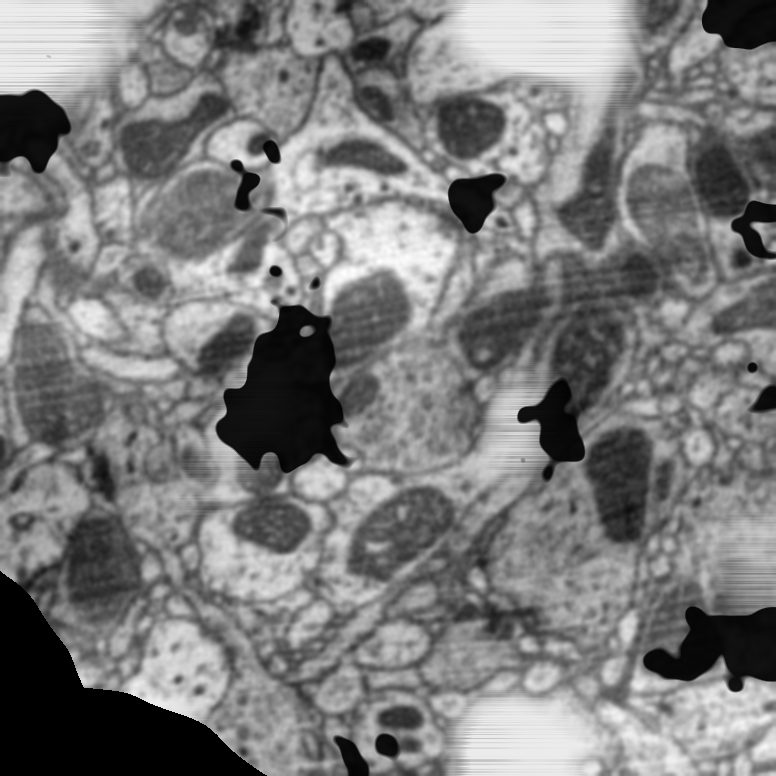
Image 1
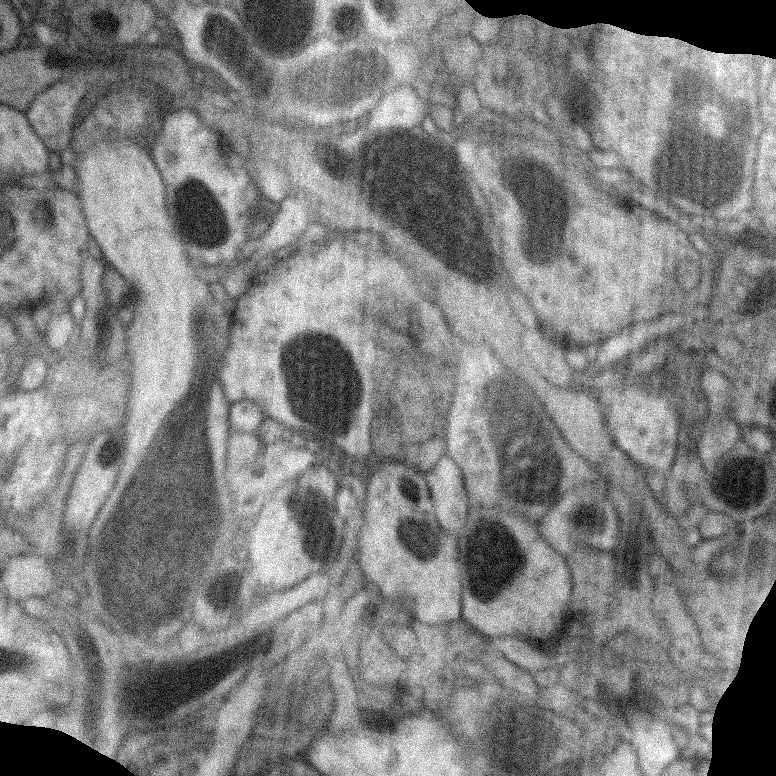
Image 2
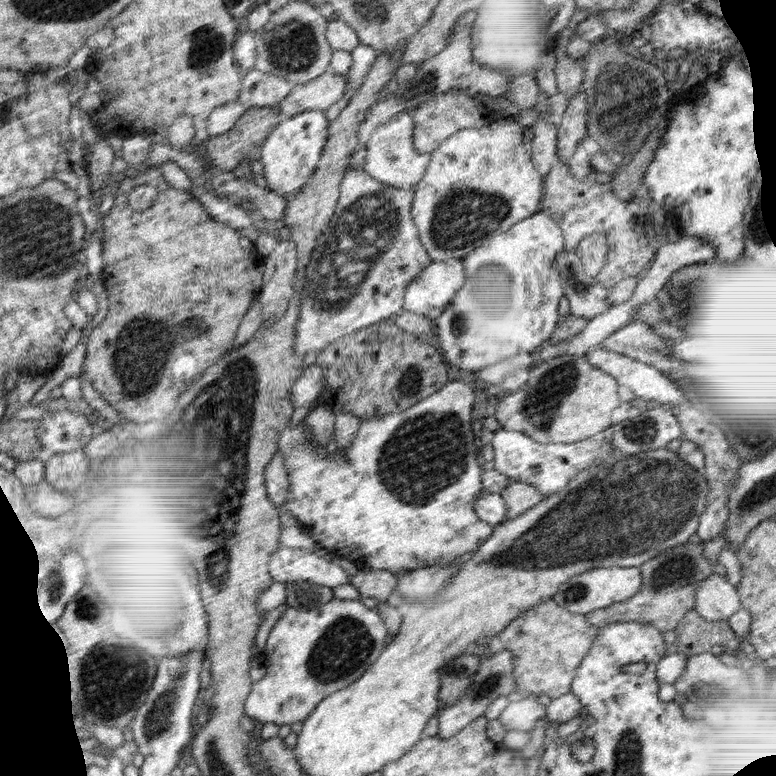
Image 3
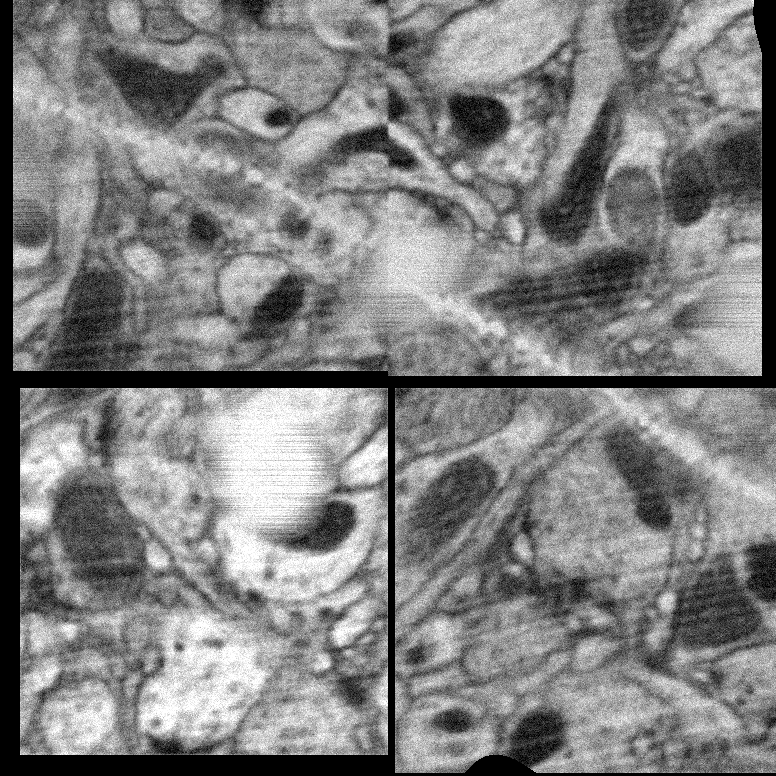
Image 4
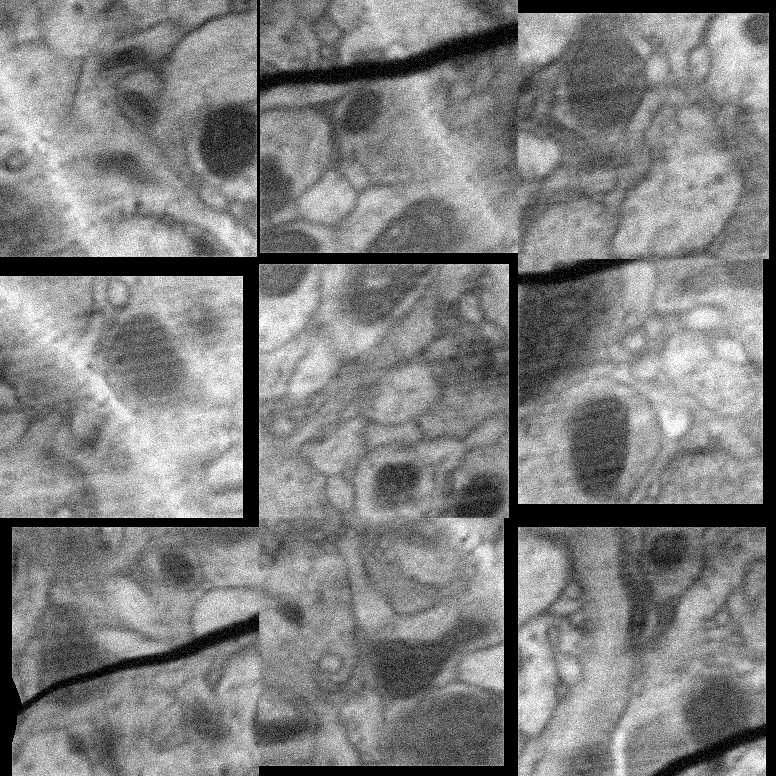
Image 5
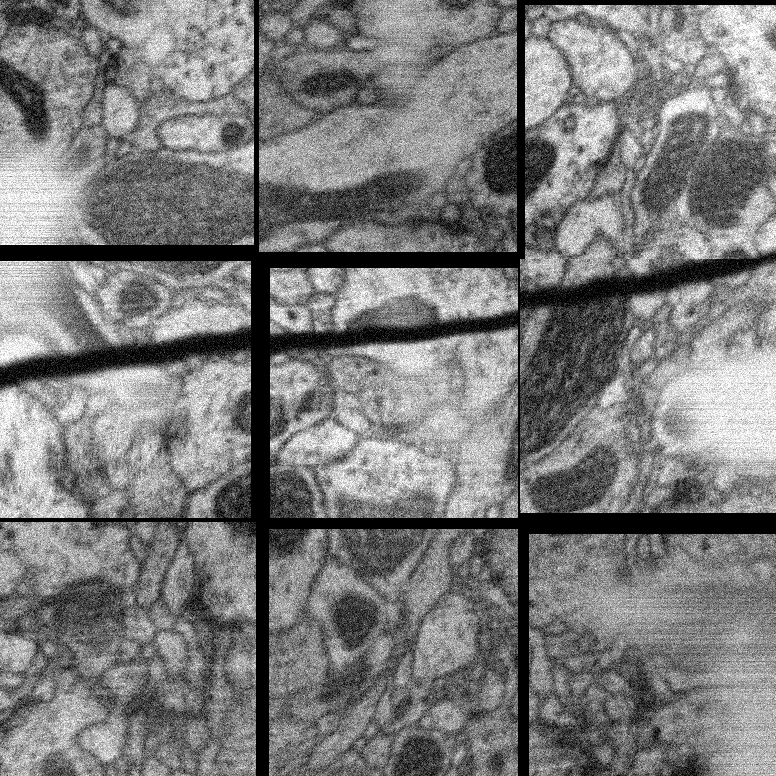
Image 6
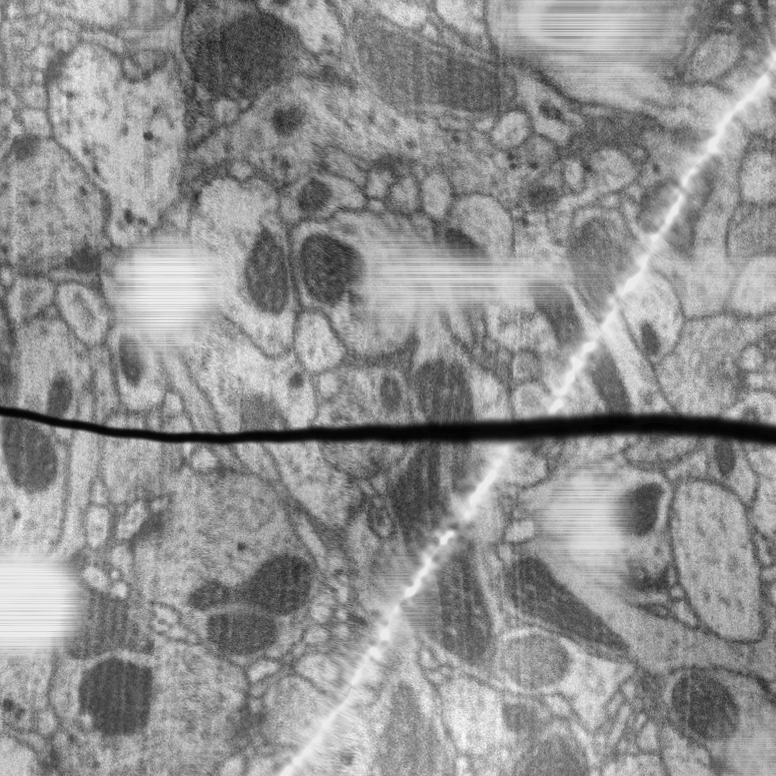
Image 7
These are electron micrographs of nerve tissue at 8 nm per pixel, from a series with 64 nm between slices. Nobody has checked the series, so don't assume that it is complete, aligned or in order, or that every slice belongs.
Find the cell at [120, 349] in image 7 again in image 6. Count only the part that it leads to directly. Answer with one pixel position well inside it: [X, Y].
[450, 637]

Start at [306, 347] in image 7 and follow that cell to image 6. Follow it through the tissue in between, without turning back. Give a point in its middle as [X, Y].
[318, 445]

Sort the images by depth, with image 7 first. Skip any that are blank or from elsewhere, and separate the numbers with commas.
7, 4, 1, 5, 3, 2, 6

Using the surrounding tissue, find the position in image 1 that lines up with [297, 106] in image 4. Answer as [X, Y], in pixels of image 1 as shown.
[278, 127]

